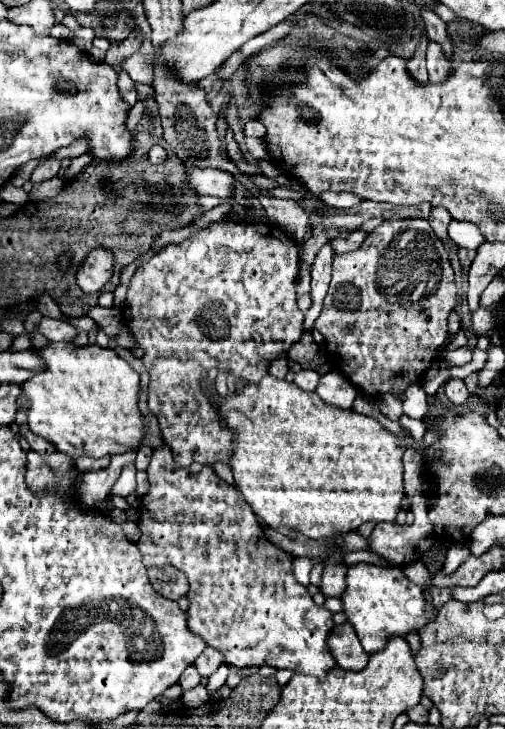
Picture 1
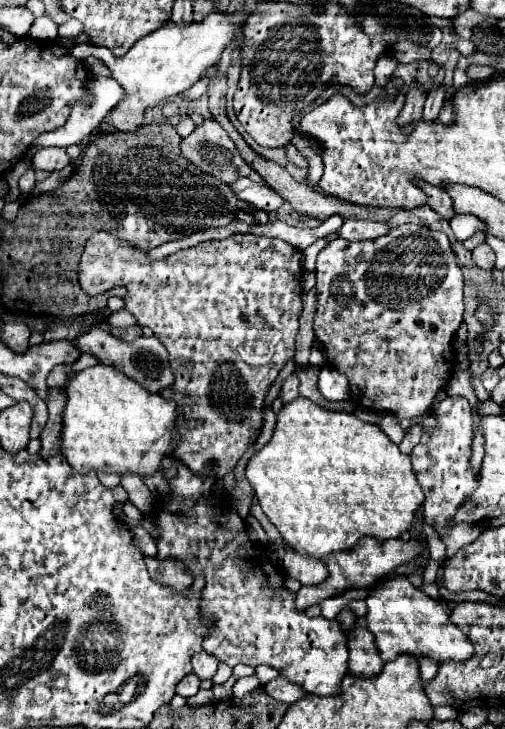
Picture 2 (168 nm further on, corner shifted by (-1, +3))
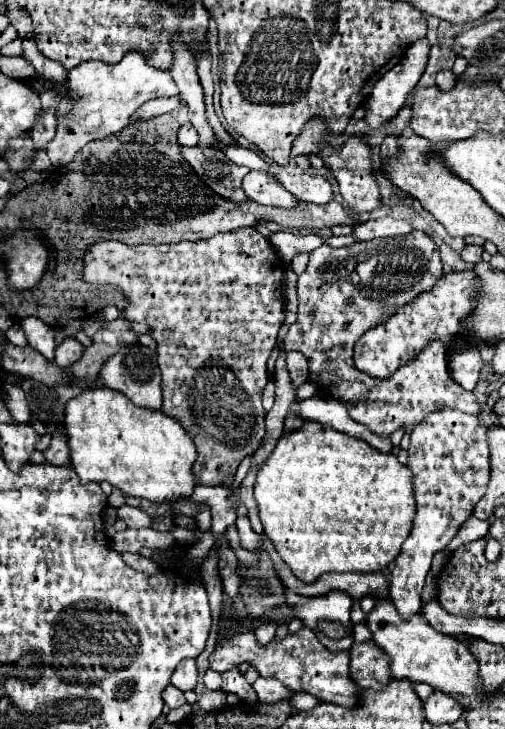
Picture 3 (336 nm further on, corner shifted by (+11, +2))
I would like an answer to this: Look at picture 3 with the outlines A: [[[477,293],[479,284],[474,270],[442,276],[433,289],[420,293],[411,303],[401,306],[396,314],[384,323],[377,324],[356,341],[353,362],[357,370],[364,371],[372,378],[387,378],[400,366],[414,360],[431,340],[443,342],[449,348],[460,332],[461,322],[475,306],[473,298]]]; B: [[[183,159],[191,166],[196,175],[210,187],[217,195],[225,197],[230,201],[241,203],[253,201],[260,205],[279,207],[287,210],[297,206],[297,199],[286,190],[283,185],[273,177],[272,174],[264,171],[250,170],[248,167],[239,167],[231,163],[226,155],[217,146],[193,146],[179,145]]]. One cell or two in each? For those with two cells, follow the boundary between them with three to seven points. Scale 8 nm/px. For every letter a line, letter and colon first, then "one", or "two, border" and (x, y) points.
A: one
B: two, border (251, 170), (243, 177), (240, 183), (248, 199)

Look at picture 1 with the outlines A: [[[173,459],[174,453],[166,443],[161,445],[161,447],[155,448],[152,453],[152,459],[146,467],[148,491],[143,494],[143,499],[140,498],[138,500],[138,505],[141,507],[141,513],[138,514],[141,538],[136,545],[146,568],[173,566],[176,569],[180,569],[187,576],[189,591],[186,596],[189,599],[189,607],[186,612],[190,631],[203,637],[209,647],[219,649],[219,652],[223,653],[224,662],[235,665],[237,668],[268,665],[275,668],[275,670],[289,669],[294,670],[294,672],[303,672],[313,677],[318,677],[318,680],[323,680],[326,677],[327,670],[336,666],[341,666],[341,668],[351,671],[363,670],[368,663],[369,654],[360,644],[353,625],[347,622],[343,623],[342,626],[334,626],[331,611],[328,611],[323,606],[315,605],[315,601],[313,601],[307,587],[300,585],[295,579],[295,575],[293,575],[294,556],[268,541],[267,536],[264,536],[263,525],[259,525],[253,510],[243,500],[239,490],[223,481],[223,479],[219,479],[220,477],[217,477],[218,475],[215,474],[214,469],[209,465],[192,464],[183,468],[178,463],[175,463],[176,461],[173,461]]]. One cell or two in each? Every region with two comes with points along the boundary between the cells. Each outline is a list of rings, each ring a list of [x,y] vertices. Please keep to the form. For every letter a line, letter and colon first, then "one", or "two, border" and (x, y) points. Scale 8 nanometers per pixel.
A: two, border (333, 625), (326, 634), (325, 644), (336, 665)

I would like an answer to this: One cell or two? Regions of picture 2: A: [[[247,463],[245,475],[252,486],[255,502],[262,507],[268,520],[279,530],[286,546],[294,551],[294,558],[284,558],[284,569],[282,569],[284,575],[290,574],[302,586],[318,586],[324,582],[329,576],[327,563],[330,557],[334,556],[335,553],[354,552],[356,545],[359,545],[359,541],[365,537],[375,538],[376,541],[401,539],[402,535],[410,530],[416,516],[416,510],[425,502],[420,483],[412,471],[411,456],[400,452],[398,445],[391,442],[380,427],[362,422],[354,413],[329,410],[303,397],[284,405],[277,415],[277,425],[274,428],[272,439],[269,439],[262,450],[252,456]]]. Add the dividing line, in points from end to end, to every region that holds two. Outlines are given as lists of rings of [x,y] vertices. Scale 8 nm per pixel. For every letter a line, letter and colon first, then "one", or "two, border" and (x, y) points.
A: two, border (294, 552), (318, 559), (326, 565)

